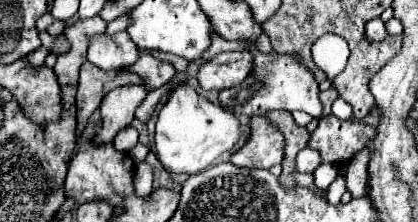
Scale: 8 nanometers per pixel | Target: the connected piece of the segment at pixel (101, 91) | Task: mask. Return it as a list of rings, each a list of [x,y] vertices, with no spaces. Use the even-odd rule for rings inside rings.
[[[88,60],[80,66],[80,80],[78,80],[78,96],[76,102],[80,102],[78,108],[78,126],[80,130],[86,128],[88,118],[92,116],[92,112],[100,106],[102,98],[118,88],[118,86],[126,86],[126,84],[144,84],[144,78],[140,74],[134,72],[102,72],[98,70],[94,64],[90,64]]]

